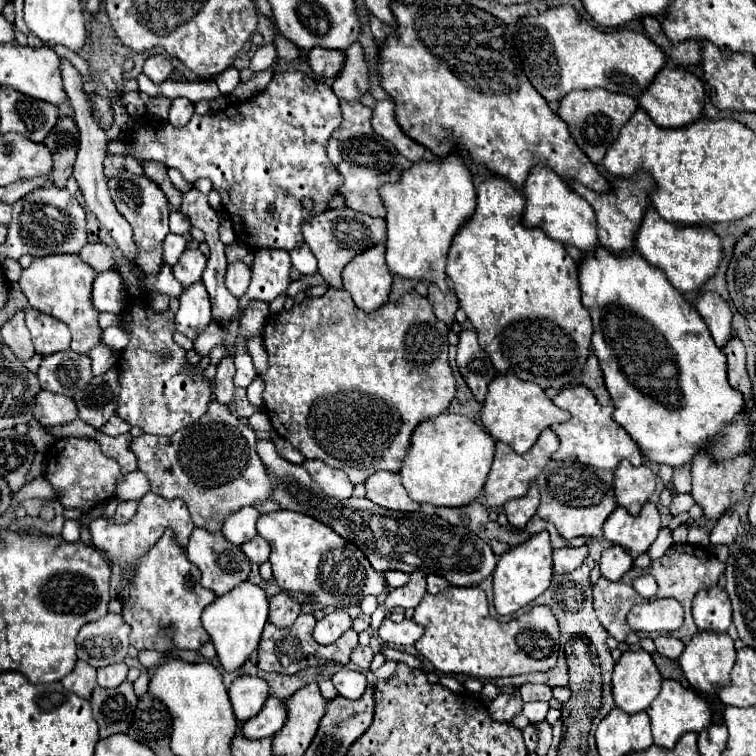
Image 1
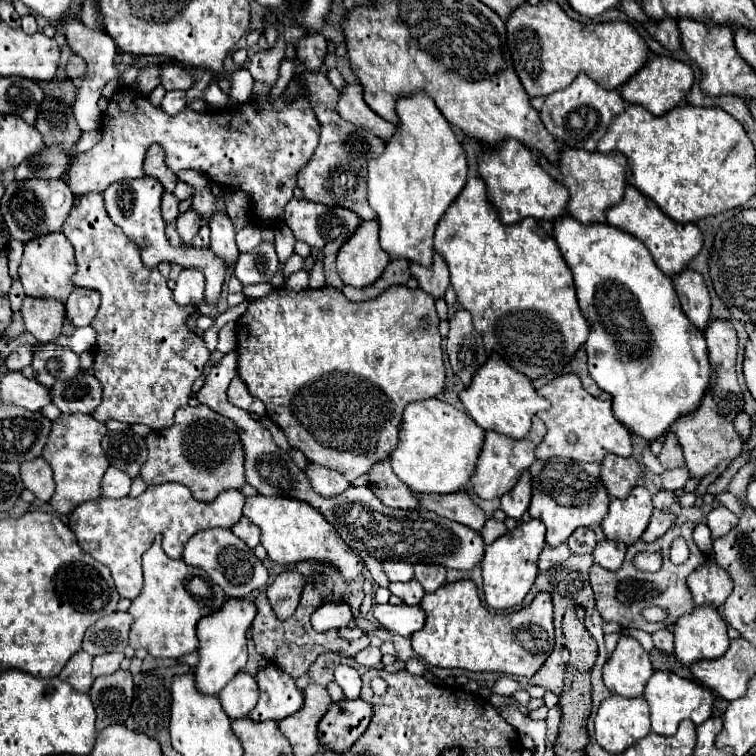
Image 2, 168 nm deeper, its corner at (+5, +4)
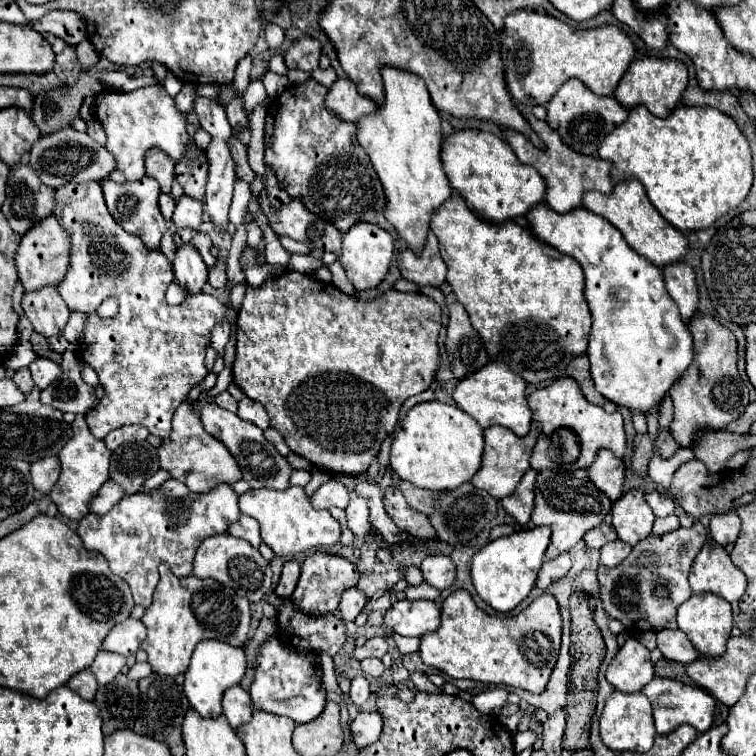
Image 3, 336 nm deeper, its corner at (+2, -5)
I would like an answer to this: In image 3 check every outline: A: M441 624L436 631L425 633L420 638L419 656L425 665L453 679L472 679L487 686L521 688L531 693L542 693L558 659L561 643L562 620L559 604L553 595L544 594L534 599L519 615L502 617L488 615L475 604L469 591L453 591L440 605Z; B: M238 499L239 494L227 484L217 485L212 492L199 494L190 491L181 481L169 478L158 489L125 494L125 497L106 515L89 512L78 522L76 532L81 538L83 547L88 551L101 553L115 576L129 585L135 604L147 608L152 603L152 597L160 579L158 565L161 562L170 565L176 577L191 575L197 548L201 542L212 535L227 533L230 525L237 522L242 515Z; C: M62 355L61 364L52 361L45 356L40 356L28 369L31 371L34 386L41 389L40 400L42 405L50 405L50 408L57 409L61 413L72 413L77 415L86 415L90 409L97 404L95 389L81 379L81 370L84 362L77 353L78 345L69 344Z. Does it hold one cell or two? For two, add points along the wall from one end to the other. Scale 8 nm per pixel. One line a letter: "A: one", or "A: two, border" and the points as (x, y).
A: one
B: one
C: two, border (60, 364), (62, 368), (61, 374), (42, 390)

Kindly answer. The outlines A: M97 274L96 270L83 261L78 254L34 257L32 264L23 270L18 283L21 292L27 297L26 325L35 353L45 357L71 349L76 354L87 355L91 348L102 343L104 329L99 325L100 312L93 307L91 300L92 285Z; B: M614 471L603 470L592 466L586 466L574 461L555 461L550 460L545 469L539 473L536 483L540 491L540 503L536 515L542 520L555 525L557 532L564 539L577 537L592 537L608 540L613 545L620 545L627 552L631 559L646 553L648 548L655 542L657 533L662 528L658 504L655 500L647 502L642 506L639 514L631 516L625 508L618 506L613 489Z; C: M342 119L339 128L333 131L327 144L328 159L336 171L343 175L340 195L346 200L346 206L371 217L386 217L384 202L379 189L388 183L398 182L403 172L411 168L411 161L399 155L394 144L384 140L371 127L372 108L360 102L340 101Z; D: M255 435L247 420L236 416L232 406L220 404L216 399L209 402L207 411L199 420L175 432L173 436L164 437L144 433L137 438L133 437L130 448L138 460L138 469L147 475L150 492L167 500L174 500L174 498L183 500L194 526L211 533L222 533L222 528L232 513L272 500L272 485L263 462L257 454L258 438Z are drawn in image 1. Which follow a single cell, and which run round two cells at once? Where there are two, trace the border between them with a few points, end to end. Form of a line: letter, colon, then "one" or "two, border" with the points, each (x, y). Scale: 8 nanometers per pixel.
A: two, border (28, 307), (33, 307), (57, 317), (69, 332), (71, 338), (70, 348)
B: two, border (618, 507), (604, 520), (601, 529), (603, 535)
C: one
D: one

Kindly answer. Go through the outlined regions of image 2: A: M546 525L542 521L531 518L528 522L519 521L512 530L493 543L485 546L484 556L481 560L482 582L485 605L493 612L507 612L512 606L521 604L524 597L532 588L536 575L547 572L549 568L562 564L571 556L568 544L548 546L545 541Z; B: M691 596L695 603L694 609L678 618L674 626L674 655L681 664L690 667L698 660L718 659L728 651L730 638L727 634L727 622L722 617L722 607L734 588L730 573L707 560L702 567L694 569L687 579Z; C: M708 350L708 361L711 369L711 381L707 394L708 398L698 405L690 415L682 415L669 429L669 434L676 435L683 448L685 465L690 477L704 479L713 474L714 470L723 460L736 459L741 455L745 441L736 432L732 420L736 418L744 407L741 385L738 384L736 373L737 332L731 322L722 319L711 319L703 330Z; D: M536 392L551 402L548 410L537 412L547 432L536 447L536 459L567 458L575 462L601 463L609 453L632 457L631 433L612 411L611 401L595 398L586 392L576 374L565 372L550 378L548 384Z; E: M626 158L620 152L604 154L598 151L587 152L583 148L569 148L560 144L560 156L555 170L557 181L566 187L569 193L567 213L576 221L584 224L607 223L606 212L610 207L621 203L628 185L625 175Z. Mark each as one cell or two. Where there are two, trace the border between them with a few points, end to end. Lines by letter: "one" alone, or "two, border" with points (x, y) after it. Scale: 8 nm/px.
A: two, border (547, 545), (541, 550), (537, 559), (536, 565), (539, 571)
B: two, border (695, 607), (710, 605), (720, 610)
C: one
D: one
E: one

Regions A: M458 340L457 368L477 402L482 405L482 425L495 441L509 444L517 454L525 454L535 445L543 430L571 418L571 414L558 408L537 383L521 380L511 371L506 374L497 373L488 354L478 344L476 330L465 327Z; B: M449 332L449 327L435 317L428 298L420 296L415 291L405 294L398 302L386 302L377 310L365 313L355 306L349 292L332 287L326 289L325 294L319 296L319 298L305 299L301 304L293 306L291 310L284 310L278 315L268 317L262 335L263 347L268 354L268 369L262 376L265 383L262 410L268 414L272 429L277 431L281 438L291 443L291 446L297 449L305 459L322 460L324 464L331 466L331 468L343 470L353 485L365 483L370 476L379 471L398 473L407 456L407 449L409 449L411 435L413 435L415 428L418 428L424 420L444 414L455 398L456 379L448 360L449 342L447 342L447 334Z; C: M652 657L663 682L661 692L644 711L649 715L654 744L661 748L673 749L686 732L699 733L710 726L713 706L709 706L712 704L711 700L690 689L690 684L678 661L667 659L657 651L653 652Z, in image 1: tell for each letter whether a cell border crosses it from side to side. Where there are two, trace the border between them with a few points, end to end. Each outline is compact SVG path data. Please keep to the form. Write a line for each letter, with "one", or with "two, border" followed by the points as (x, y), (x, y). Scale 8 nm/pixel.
A: two, border (498, 373), (488, 383), (483, 404)
B: one
C: two, border (663, 679), (674, 679), (689, 689)

